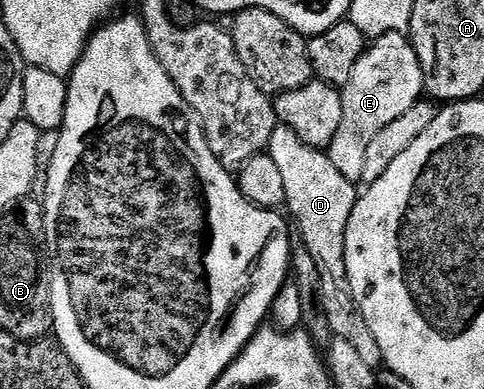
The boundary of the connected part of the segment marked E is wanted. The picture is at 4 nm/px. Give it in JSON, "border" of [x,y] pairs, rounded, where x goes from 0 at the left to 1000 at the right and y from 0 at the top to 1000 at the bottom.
{"border":[[[806,82],[781,95],[729,170],[721,211],[705,231],[709,242],[709,301],[705,334],[688,355],[680,398],[688,427],[727,468],[748,465],[754,447],[754,396],[762,365],[804,324],[804,314],[829,303],[845,272],[876,244],[870,159],[853,129],[847,100],[831,82]]]}

